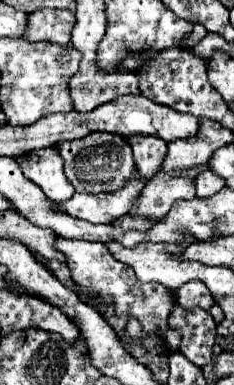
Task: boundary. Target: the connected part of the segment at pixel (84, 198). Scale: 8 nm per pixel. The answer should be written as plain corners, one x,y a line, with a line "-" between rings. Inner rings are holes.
137,174
137,182
133,182
133,186
125,186
121,194
97,194
95,196
95,194
75,192
75,196
69,202
65,202
65,206
57,206
57,210
65,214
69,212
69,216
75,216
87,222
111,224
129,212
133,198
137,198
137,190
141,190
145,182
147,180
143,180

